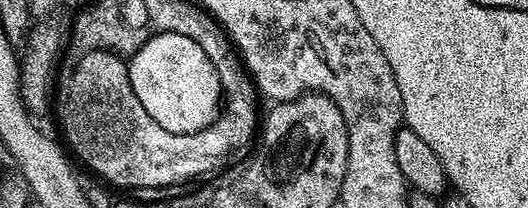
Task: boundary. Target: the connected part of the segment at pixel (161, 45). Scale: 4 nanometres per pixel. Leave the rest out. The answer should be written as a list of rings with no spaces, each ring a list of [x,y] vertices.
[[[174,32],[153,34],[150,40],[142,43],[136,49],[135,54],[127,59],[126,76],[134,88],[134,96],[138,96],[138,100],[142,104],[142,108],[146,108],[146,112],[150,112],[150,116],[154,116],[154,120],[158,120],[158,124],[162,124],[162,128],[166,128],[166,132],[175,134],[198,132],[210,125],[219,116],[222,109],[222,91],[218,72],[210,60],[210,56],[206,56],[206,52],[202,52],[200,45],[194,40],[190,40],[190,36],[182,36]]]

